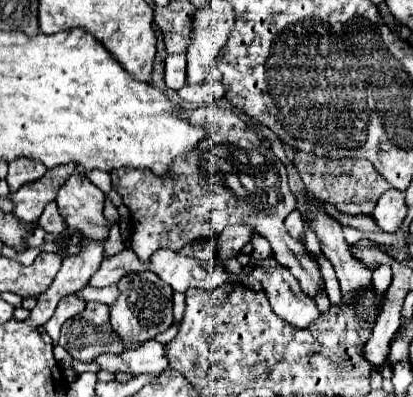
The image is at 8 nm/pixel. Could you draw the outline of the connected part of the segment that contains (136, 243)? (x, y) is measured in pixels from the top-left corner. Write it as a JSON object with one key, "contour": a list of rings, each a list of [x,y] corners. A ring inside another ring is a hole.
{"contour":[[[207,105],[183,111],[181,117],[187,117],[193,125],[207,127],[209,135],[189,159],[177,159],[167,177],[155,177],[143,169],[113,169],[109,173],[113,189],[131,209],[131,249],[139,261],[147,263],[157,249],[179,251],[191,241],[217,239],[225,227],[243,223],[255,227],[255,231],[271,243],[273,257],[283,263],[297,277],[301,289],[315,299],[317,293],[325,291],[317,257],[311,255],[303,243],[289,237],[283,225],[285,217],[295,209],[295,195],[289,189],[285,165],[233,111]]]}

